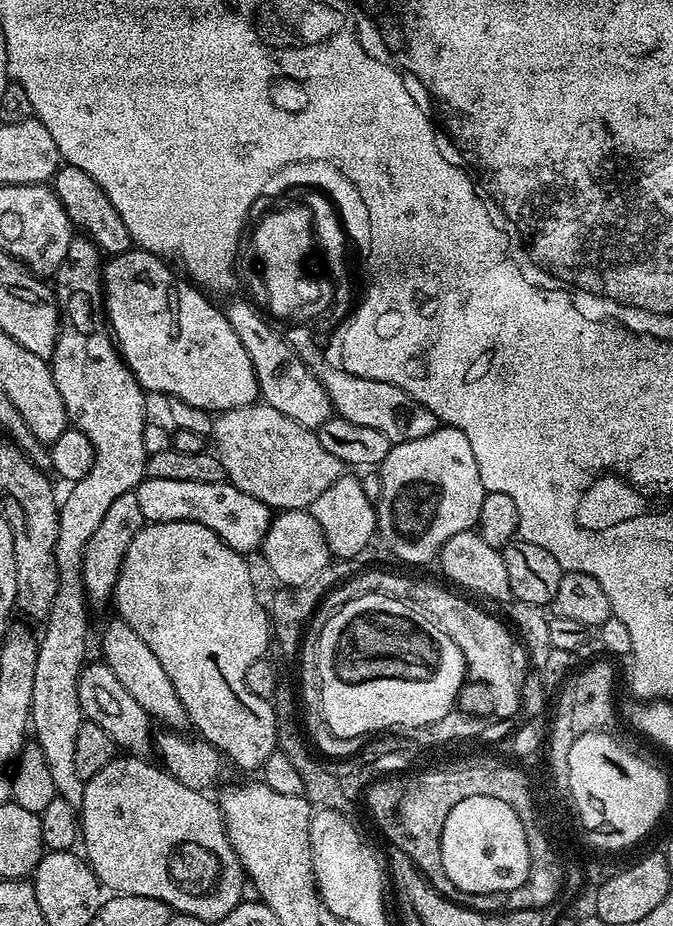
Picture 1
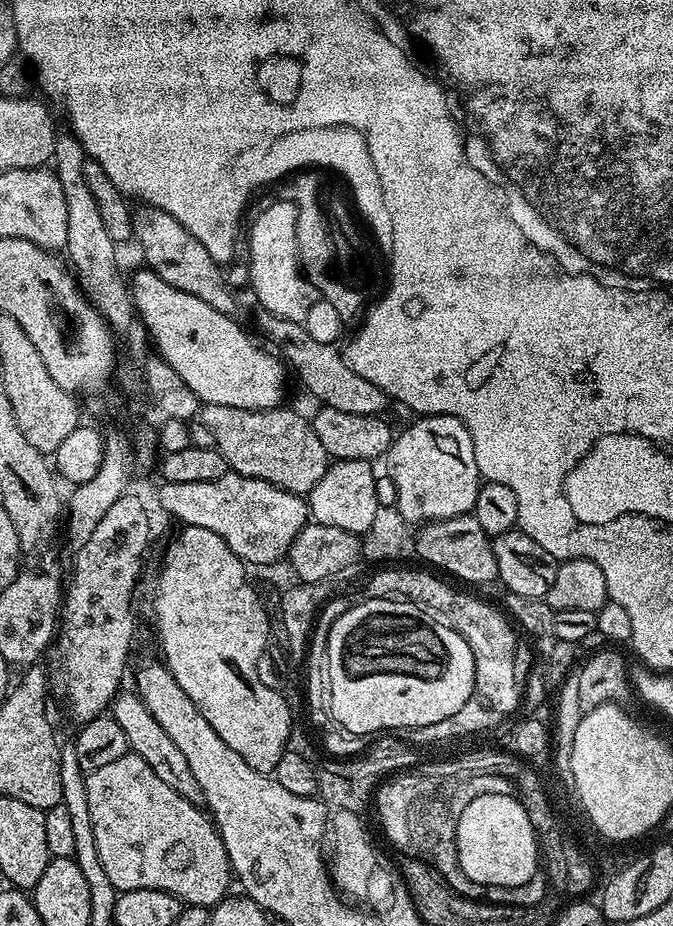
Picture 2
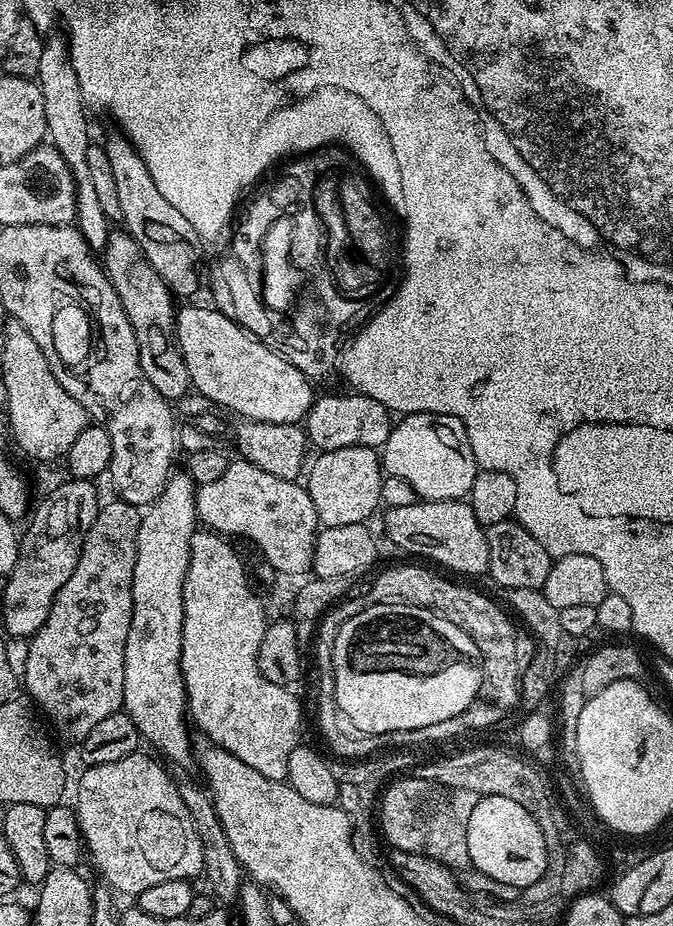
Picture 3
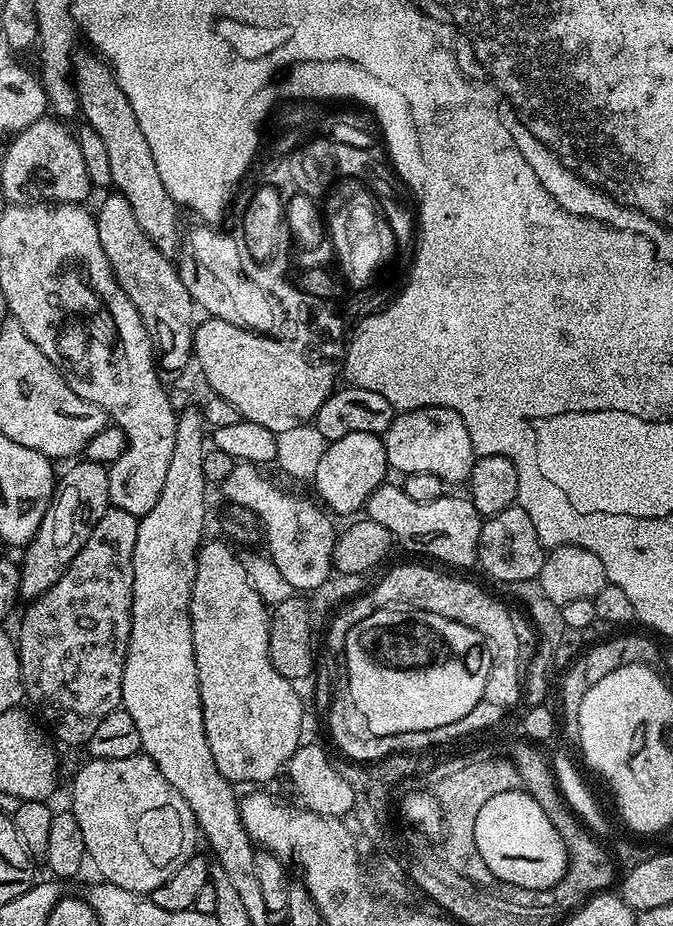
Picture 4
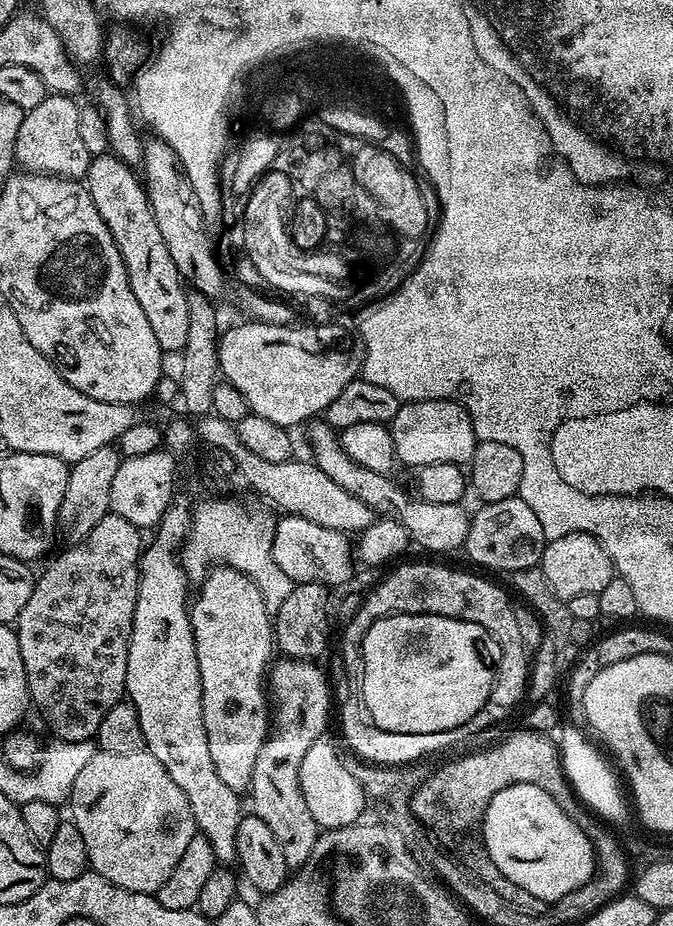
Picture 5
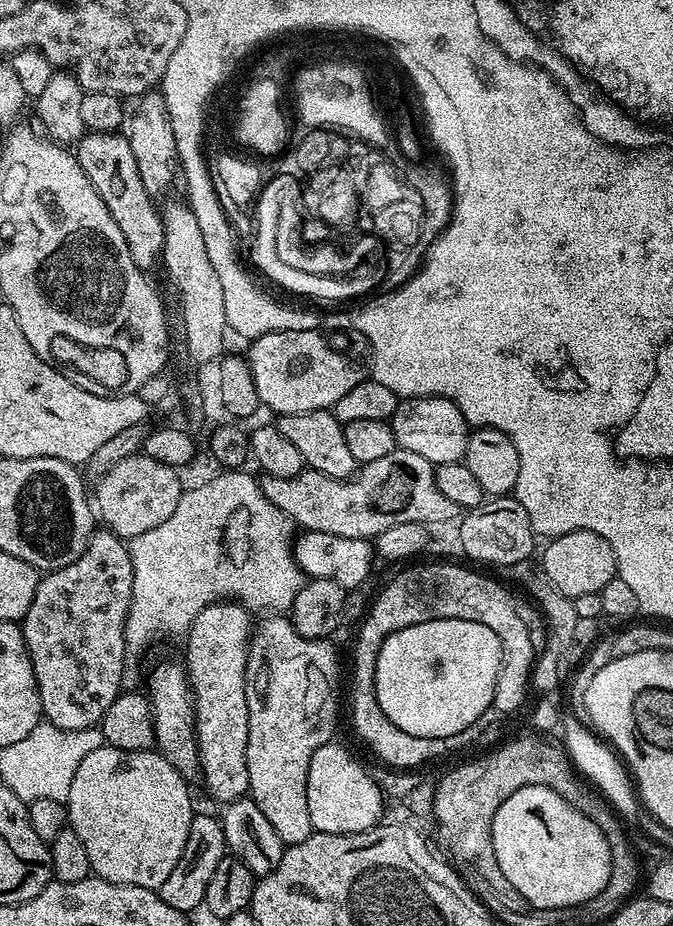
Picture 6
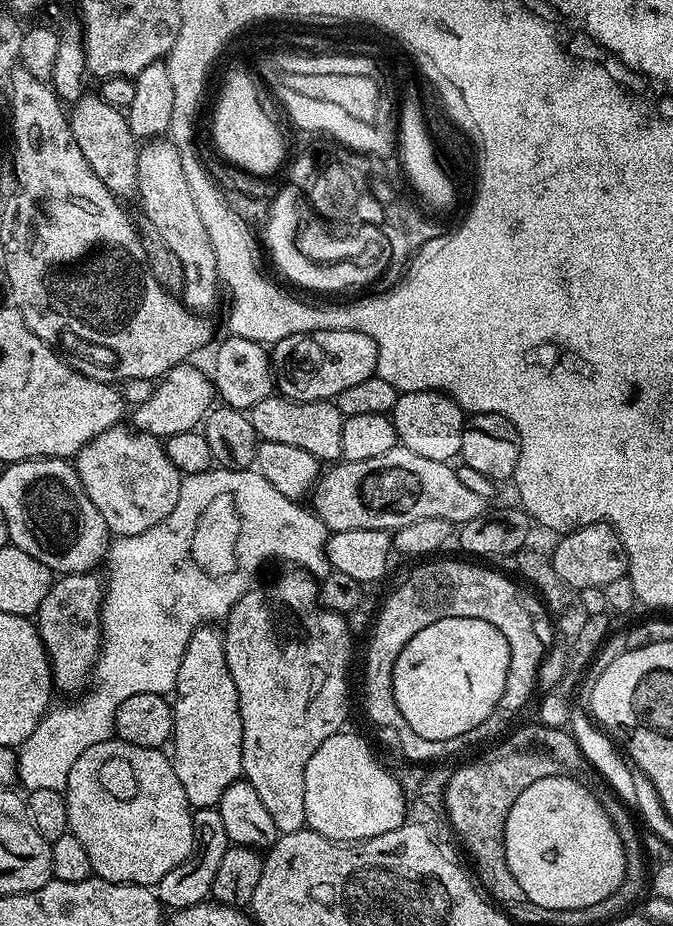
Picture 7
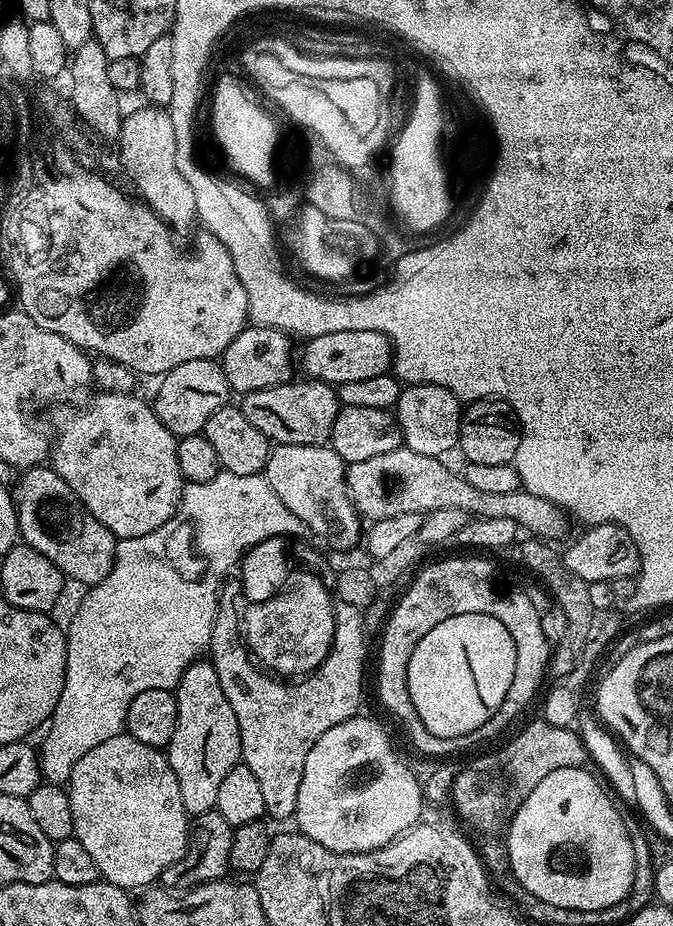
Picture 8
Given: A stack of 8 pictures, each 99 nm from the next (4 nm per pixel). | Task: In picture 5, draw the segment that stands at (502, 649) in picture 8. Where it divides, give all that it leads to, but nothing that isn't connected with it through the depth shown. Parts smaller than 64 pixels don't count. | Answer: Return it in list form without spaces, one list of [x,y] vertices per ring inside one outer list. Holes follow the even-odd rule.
[[[438,614],[383,616],[366,630],[360,647],[362,702],[382,730],[426,736],[453,730],[489,703],[496,651],[494,638],[474,622]]]

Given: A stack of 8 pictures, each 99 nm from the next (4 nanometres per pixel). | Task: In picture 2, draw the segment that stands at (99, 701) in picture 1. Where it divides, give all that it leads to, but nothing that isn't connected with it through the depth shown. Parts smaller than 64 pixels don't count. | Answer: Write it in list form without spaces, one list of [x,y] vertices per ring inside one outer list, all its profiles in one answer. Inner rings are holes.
[[[135,691],[117,692],[110,705],[110,714],[114,718],[114,722],[118,722],[118,726],[126,734],[129,749],[135,756],[142,758],[142,762],[146,762],[150,766],[150,770],[154,770],[154,774],[158,774],[158,778],[162,778],[162,782],[166,782],[166,786],[178,790],[178,794],[182,794],[182,798],[186,798],[194,805],[204,804],[202,786],[198,786],[198,781],[194,779],[194,774],[190,771],[190,765],[186,763],[182,750],[178,750],[178,746],[174,746],[170,734],[166,734],[166,730],[162,730],[162,726],[158,726],[154,714],[150,714],[150,710],[146,710],[146,706]]]

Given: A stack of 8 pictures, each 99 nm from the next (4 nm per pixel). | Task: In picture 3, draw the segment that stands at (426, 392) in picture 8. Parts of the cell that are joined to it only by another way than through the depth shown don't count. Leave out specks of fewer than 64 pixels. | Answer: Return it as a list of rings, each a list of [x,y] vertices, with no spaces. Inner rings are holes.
[[[409,412],[395,421],[390,438],[382,449],[382,468],[387,475],[406,478],[420,500],[464,500],[474,486],[478,471],[474,450],[462,422],[450,414],[433,412]]]

